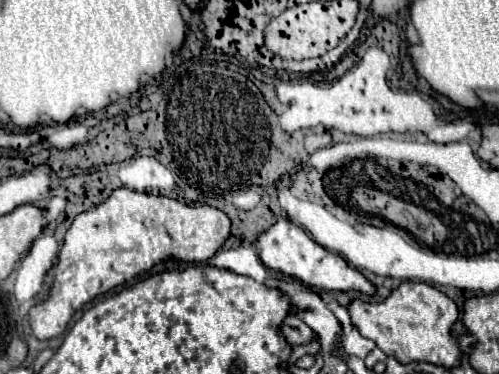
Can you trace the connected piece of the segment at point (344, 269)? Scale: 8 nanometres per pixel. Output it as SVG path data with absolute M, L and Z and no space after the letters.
M288 219L276 221L270 229L266 229L258 237L258 247L260 247L260 259L266 267L278 269L286 275L294 275L296 279L304 281L306 285L312 285L316 289L326 289L326 291L350 291L356 289L360 293L374 293L372 283L354 267L350 267L340 255L326 251L318 243L314 243L304 229L298 225L290 223Z

